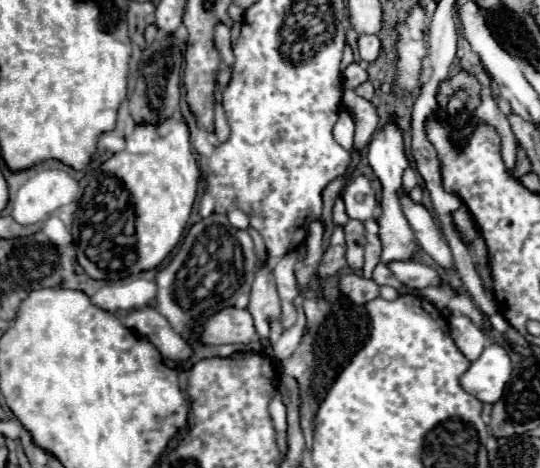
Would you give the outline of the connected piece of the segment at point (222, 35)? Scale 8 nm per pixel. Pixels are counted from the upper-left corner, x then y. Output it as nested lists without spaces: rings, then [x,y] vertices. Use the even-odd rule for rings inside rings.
[[[216,23],[214,29],[214,47],[220,53],[220,73],[218,73],[218,83],[224,87],[228,83],[230,77],[230,67],[234,63],[234,55],[232,55],[232,45],[230,45],[230,27],[224,23]]]

